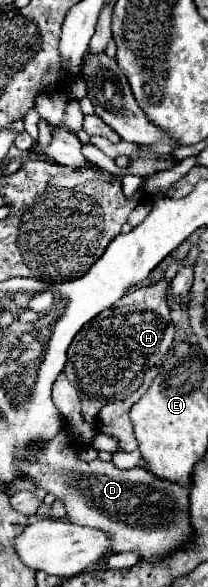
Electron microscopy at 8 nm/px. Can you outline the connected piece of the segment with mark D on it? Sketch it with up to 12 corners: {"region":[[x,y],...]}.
{"region":[[65,433],[19,471],[115,553],[157,561],[191,537],[187,489],[83,463]]}

